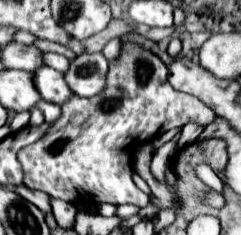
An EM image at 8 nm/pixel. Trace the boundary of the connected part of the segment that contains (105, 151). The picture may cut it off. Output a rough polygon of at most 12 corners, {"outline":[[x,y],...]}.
{"outline":[[121,42],[107,86],[71,96],[17,154],[23,184],[135,204],[133,152],[217,114]]}

